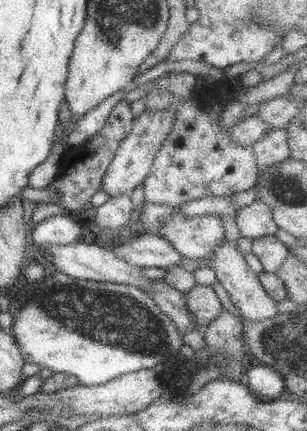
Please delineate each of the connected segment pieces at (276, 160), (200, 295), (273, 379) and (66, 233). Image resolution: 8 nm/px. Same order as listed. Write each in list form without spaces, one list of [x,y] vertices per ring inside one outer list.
[[[270,130],[250,147],[256,157],[259,172],[266,167],[280,164],[290,156],[290,147],[287,143],[287,130]]]
[[[196,283],[185,295],[187,309],[193,313],[195,322],[204,329],[221,312],[222,305],[211,286]]]
[[[265,364],[248,367],[244,377],[251,392],[264,400],[278,399],[282,391],[286,390],[282,375]]]
[[[69,213],[54,215],[35,224],[32,232],[34,244],[65,245],[81,240],[82,226],[74,221]]]

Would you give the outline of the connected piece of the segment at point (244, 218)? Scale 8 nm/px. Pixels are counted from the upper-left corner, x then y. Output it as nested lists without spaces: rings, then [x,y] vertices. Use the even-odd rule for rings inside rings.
[[[258,199],[250,206],[240,208],[234,217],[240,236],[252,240],[266,235],[275,235],[279,229],[270,209]]]

